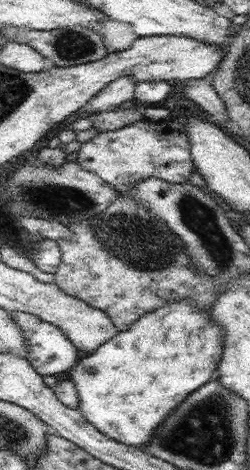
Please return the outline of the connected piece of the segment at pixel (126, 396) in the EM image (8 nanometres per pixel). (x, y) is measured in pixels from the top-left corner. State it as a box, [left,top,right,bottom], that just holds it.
[70,301,224,447]

